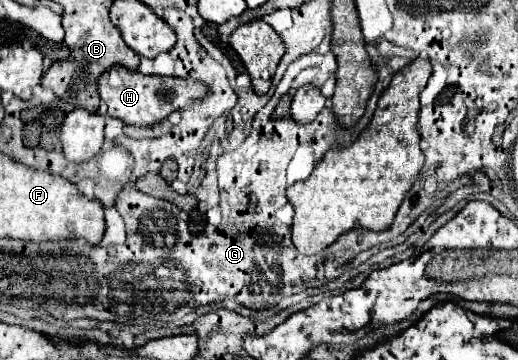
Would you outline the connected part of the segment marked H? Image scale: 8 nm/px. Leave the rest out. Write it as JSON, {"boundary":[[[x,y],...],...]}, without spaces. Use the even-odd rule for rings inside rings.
{"boundary":[[[121,66],[105,72],[99,78],[99,94],[107,104],[107,114],[123,120],[131,126],[151,126],[161,122],[173,110],[189,106],[193,100],[201,100],[207,94],[205,84],[195,80],[171,78],[171,76],[143,76],[141,72],[129,72]]]}

